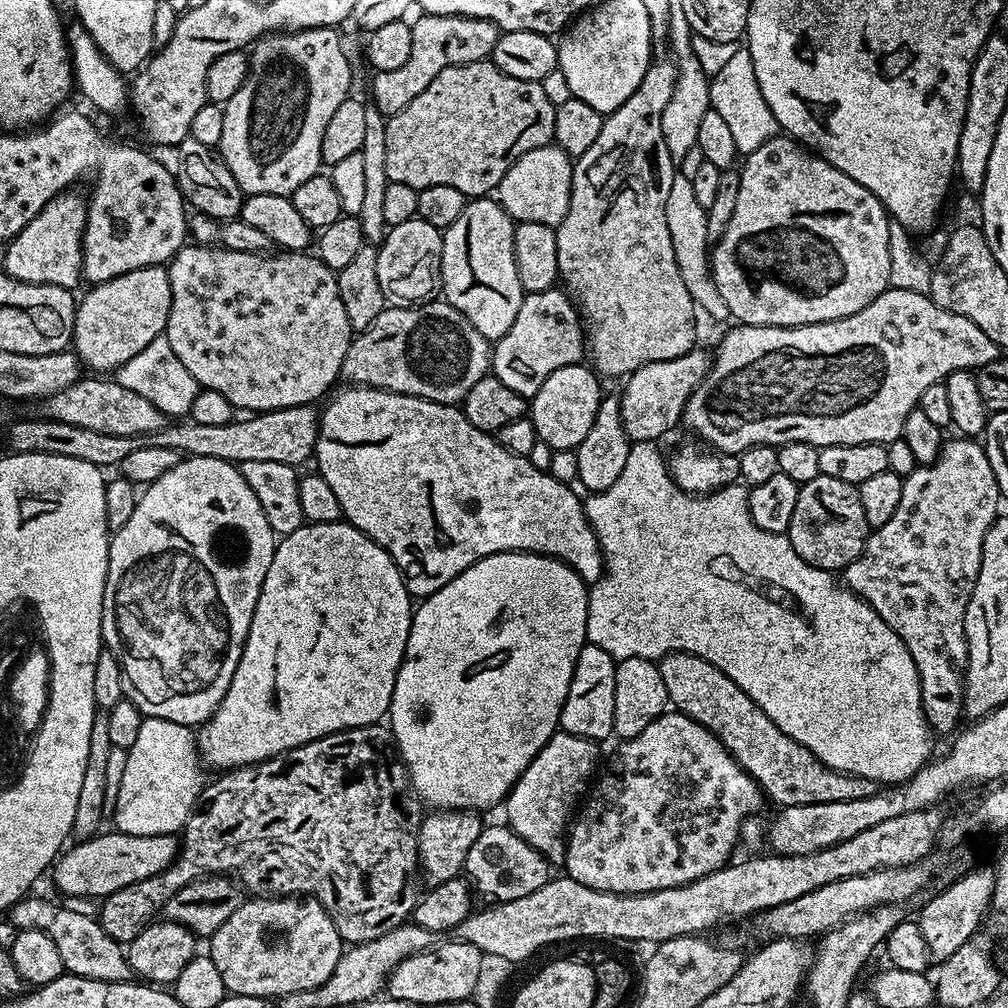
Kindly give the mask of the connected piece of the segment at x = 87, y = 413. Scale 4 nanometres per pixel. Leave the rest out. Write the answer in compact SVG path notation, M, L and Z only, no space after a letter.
M81 378L66 390L42 401L43 415L49 420L66 422L70 426L82 426L86 430L98 430L107 436L148 436L162 430L166 417L156 406L146 402L138 394L126 390L115 378Z

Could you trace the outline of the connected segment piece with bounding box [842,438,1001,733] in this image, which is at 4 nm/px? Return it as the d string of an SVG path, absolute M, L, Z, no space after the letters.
M972 438L955 439L941 447L940 455L932 464L917 466L909 476L904 477L902 502L898 502L898 510L894 510L890 522L875 529L869 535L862 554L842 569L842 580L847 588L854 595L861 596L910 650L920 675L924 717L933 733L955 733L956 723L962 720L964 671L968 665L964 629L966 606L978 578L982 542L1001 511L1000 484L984 453L985 445Z

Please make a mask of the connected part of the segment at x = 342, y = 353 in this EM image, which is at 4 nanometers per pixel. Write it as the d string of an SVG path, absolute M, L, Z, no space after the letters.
M192 242L181 248L172 257L167 269L170 278L172 309L166 335L174 354L178 354L178 362L182 362L182 366L186 366L186 370L190 370L190 374L199 382L201 389L209 388L222 394L222 398L231 402L233 409L245 408L245 413L259 414L290 406L315 405L316 399L324 395L327 397L329 395L328 387L335 380L341 379L340 367L346 358L346 350L352 345L354 333L350 326L350 318L346 318L346 306L342 306L342 294L338 294L337 273L326 267L319 256L309 254L307 251L289 252L287 250L281 251L279 254L235 252L223 246L201 246Z

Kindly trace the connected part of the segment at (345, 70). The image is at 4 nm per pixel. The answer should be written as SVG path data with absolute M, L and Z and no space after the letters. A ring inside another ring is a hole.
M297 28L295 30L285 30L282 32L269 32L266 36L261 36L254 45L254 51L260 56L253 55L250 60L251 75L245 80L244 85L236 91L234 98L230 98L228 103L223 105L224 117L222 118L222 138L218 145L218 155L223 160L225 166L234 174L234 182L247 195L254 194L278 194L279 196L291 196L306 178L317 175L322 168L322 134L326 134L326 125L330 122L334 110L342 106L342 102L349 99L352 88L352 64L348 61L348 56L344 53L344 44L340 41L339 31L336 28ZM279 52L296 52L296 60L289 64L284 64L284 60L279 56Z

